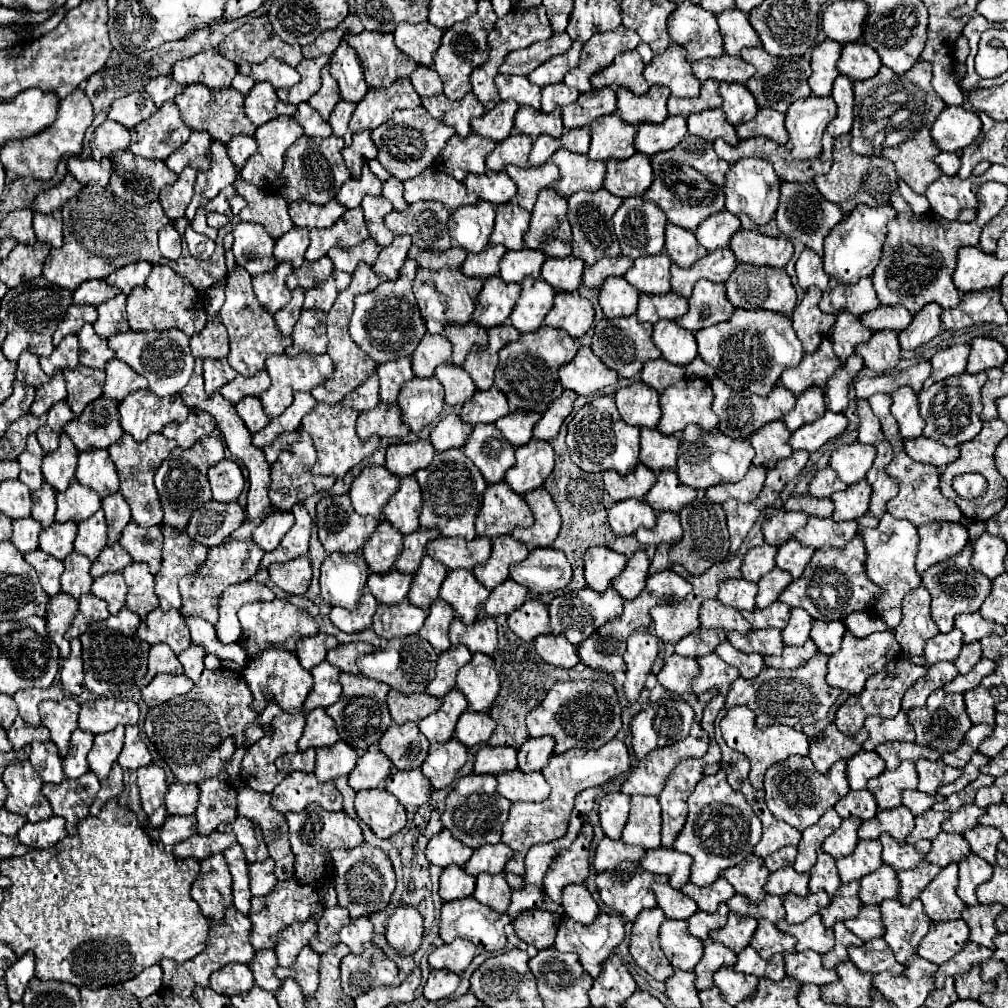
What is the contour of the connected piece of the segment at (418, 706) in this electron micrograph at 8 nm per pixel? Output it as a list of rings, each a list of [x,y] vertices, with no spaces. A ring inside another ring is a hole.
[[[390,690],[388,692],[388,708],[390,708],[392,720],[396,724],[402,724],[408,720],[418,722],[418,720],[434,714],[440,708],[440,700],[426,692],[414,694],[414,696],[402,696],[402,692]]]

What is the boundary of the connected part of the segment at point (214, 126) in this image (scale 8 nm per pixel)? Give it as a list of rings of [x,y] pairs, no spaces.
[[[188,84],[184,88],[184,92],[174,98],[174,102],[180,108],[182,120],[186,122],[186,126],[190,130],[206,130],[212,136],[212,140],[218,140],[222,144],[230,142],[230,138],[236,136],[236,134],[254,136],[254,132],[258,128],[246,116],[244,106],[242,106],[244,96],[236,88],[212,90],[212,88],[204,88],[204,84]]]

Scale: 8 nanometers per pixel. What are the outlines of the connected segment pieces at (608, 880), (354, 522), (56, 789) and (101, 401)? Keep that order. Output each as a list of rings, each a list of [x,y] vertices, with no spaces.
[[[622,862],[610,872],[596,874],[596,888],[602,902],[630,922],[636,920],[640,910],[656,906],[654,892],[650,890],[652,882],[668,882],[668,876],[646,872],[634,862]]]
[[[348,494],[324,496],[316,504],[318,540],[328,554],[362,550],[376,526],[378,520],[374,516],[358,516],[358,512],[354,512]]]
[[[94,772],[70,780],[64,778],[60,784],[44,784],[42,794],[48,798],[54,816],[66,820],[66,830],[70,836],[76,836],[76,824],[88,816],[88,806],[100,790],[100,780]]]
[[[104,396],[92,400],[82,416],[64,424],[64,432],[80,452],[108,448],[124,434],[118,424],[118,402]]]

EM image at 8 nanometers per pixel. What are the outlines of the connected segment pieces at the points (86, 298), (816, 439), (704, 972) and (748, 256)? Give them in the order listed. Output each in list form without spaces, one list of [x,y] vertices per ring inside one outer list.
[[[88,280],[86,284],[80,284],[74,290],[74,304],[90,304],[100,306],[102,302],[108,302],[110,298],[118,296],[122,290],[106,284],[106,280]]]
[[[828,412],[818,418],[816,422],[804,424],[802,428],[798,428],[792,434],[792,448],[794,450],[808,450],[808,452],[816,452],[822,444],[826,444],[828,440],[832,440],[834,436],[842,434],[848,426],[848,420],[844,414],[838,412]]]
[[[704,940],[704,956],[702,960],[696,964],[694,972],[696,972],[696,988],[710,988],[712,982],[712,974],[722,968],[722,966],[732,966],[736,962],[736,954],[726,948],[724,944],[718,944],[714,940]]]
[[[738,230],[728,246],[744,264],[784,268],[792,258],[792,242],[784,236],[766,236],[756,230]]]

